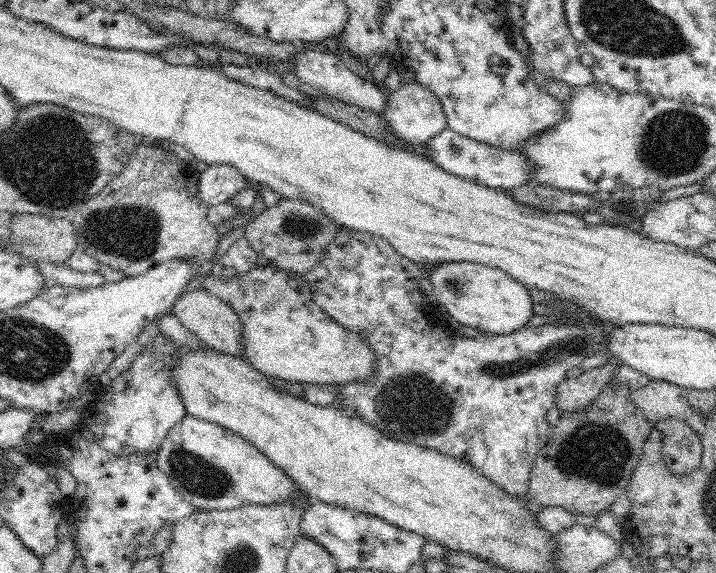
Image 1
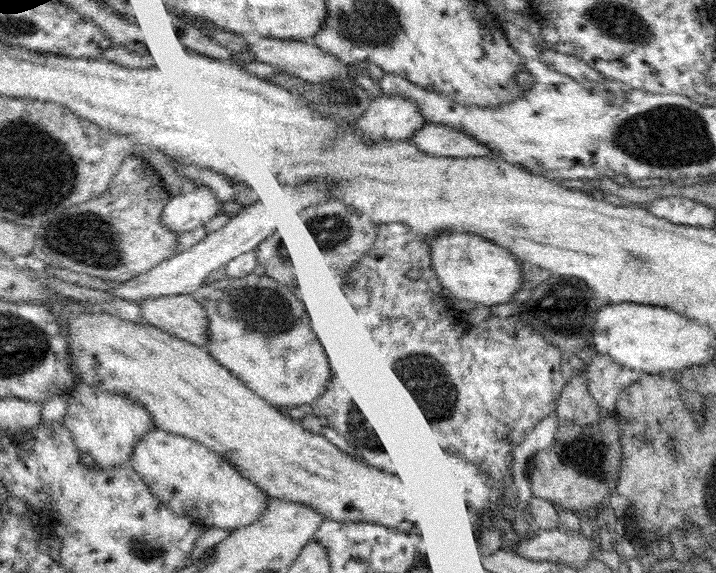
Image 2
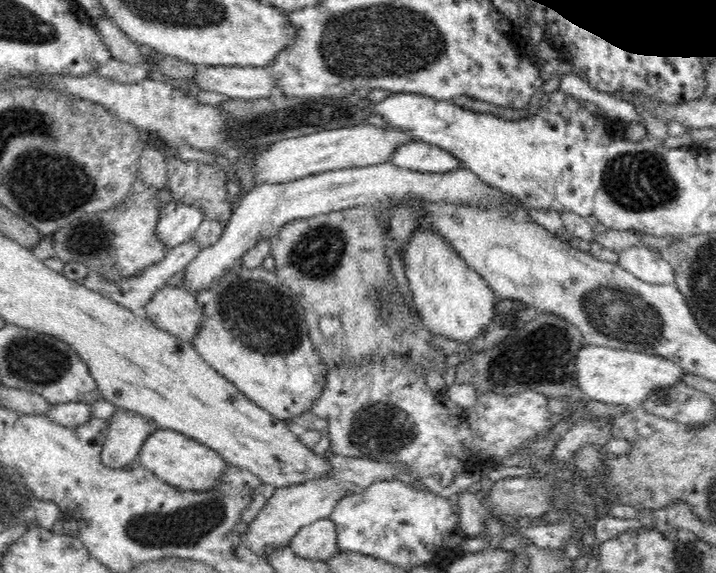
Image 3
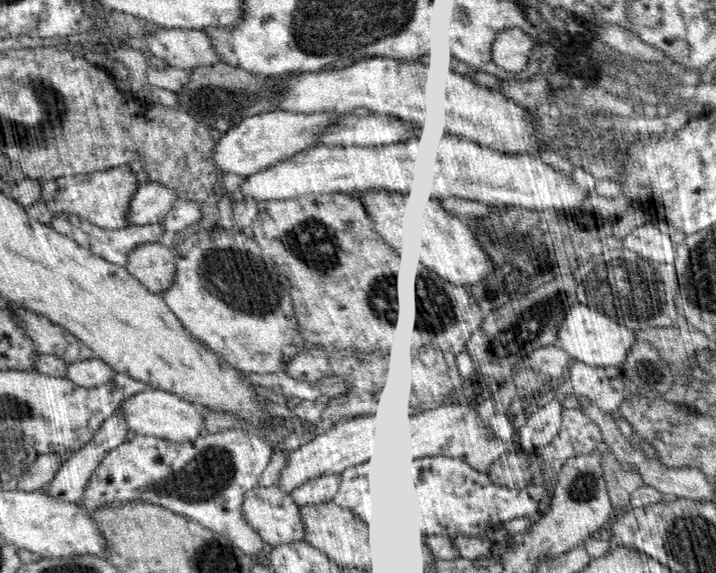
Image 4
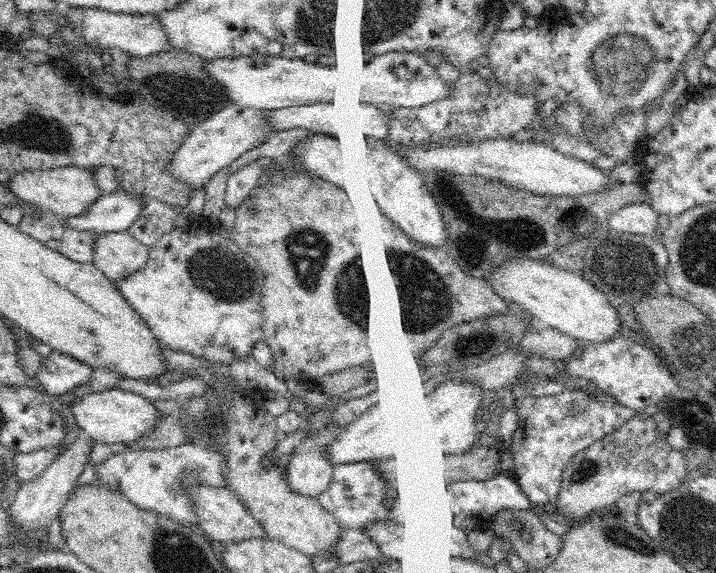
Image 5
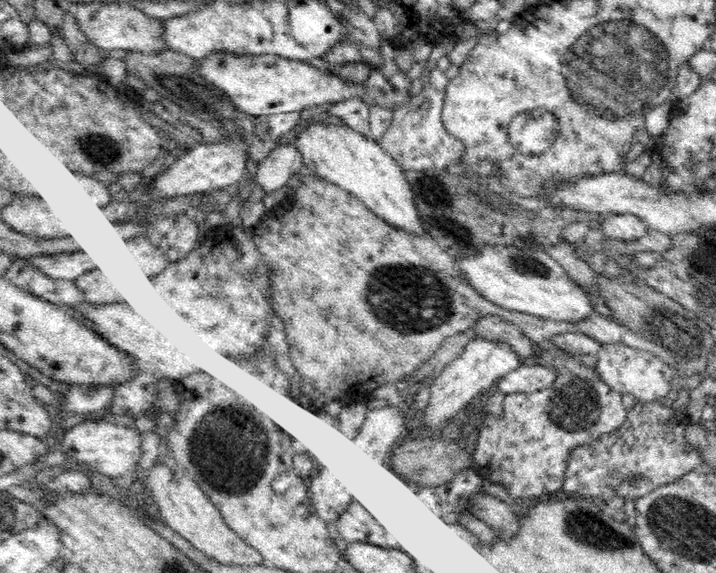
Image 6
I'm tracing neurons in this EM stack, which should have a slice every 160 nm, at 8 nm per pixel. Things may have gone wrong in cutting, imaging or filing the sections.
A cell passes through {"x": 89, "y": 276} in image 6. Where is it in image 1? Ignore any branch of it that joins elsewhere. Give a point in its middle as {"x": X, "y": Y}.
{"x": 207, "y": 315}

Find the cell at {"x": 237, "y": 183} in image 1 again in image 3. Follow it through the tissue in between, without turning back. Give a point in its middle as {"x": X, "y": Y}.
{"x": 178, "y": 223}

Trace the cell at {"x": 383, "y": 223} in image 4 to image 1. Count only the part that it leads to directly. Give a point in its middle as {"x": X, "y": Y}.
{"x": 481, "y": 297}

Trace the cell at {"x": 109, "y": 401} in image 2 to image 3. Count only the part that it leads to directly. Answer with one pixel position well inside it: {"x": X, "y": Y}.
{"x": 127, "y": 432}

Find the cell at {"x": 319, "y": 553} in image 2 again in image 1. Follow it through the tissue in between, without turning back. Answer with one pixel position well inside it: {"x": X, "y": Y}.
{"x": 308, "y": 560}

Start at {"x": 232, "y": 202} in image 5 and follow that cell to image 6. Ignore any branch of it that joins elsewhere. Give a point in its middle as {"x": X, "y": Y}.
{"x": 275, "y": 170}

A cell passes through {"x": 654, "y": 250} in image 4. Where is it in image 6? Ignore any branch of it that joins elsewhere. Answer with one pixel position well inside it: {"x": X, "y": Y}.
{"x": 626, "y": 227}

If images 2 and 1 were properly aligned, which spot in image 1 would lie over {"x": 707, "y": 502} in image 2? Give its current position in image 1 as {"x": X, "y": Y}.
{"x": 710, "y": 500}

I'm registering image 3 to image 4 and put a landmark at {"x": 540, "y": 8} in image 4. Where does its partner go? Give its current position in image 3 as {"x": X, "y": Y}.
{"x": 535, "y": 46}

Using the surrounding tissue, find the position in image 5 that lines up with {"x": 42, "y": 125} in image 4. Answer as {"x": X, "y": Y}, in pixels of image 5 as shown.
{"x": 16, "y": 126}

